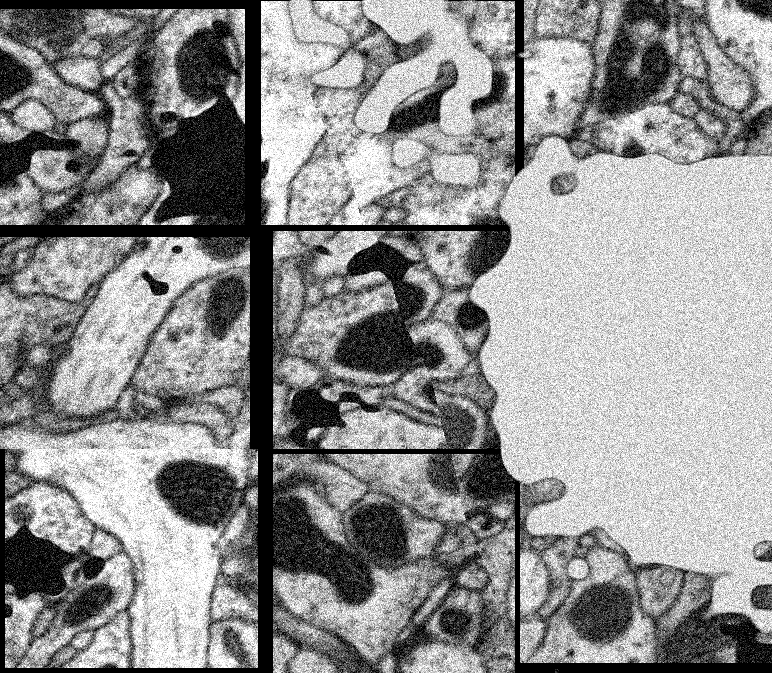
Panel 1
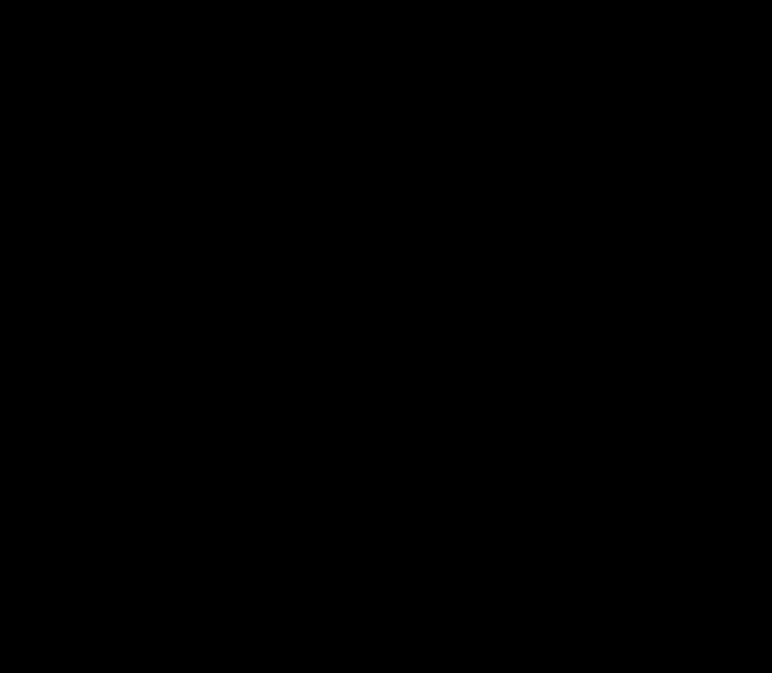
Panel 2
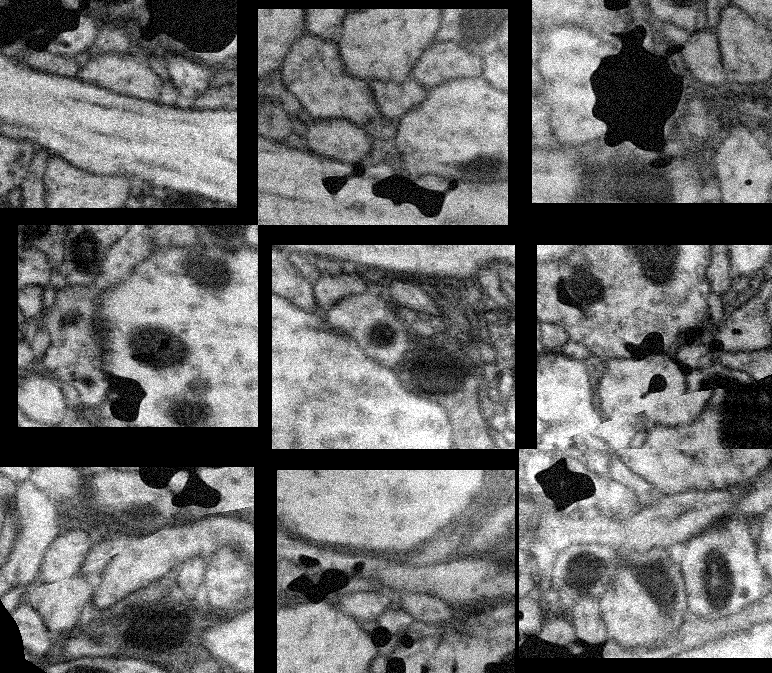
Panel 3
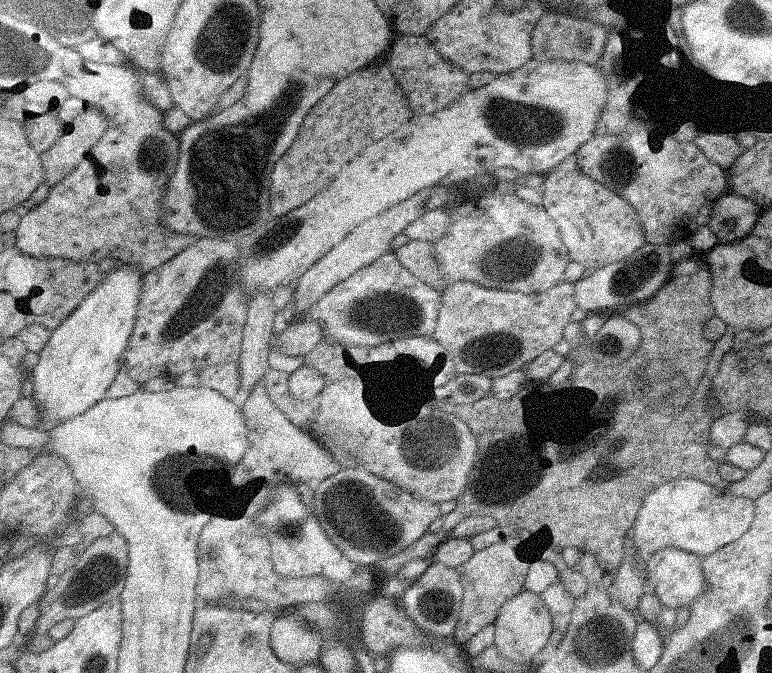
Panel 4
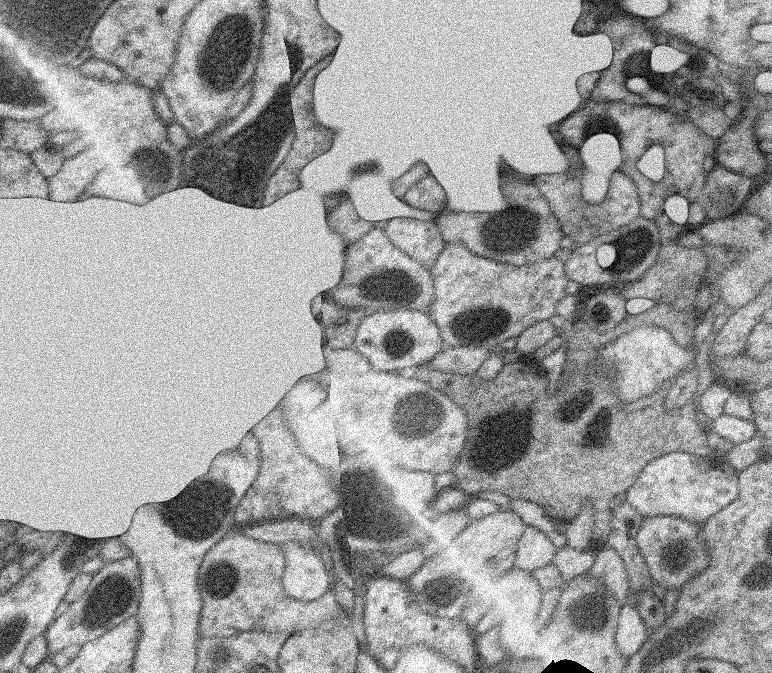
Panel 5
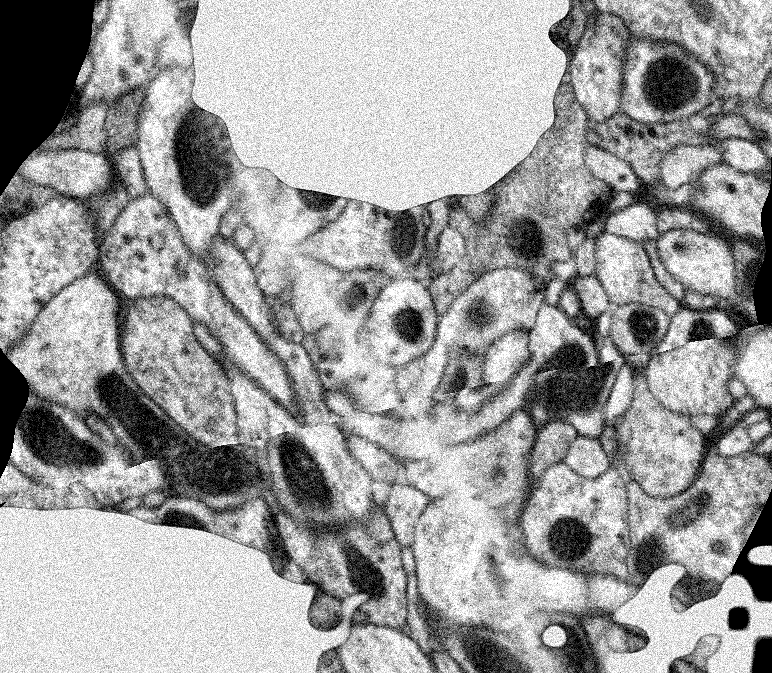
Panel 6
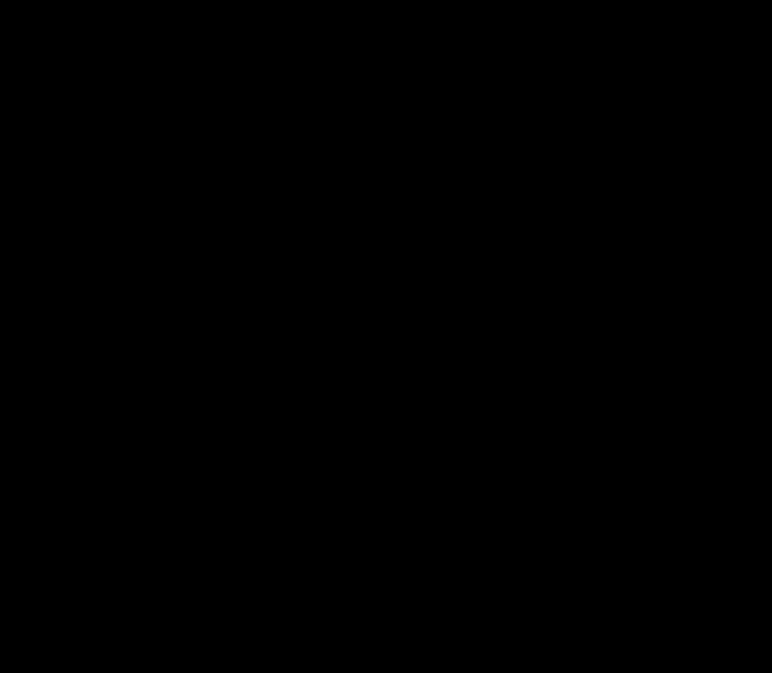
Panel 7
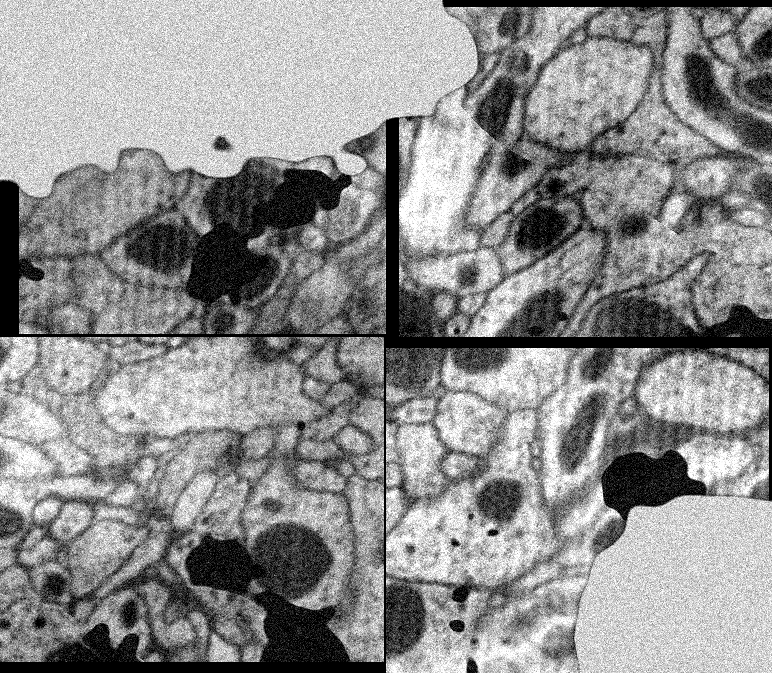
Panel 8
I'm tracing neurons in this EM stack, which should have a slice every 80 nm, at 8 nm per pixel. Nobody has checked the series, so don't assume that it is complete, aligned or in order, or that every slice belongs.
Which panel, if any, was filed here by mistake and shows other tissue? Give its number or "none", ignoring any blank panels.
3

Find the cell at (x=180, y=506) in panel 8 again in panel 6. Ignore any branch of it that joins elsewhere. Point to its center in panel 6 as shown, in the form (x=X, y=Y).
(x=621, y=175)

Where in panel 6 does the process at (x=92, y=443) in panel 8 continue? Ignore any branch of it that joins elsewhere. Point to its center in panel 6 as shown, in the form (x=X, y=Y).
(x=551, y=192)

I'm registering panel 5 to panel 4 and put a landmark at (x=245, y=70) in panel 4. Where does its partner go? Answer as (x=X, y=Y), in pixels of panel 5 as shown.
(x=242, y=84)

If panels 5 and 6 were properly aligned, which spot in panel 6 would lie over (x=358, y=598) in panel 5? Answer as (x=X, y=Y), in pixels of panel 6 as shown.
(x=659, y=409)

